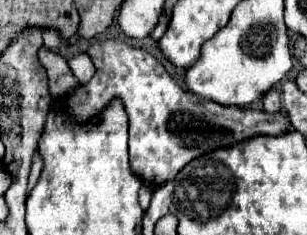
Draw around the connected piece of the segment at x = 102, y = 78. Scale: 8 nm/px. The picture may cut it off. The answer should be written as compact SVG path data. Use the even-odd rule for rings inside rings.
M107 40L95 42L87 52L93 58L97 72L87 84L61 98L61 106L75 118L81 118L85 122L87 118L101 114L101 110L115 96L121 98L129 114L131 170L153 186L173 180L175 174L185 166L185 162L191 162L205 152L233 146L235 142L241 142L255 134L279 136L289 132L291 128L289 116L283 112L269 114L261 110L243 110L231 106L225 108L217 102L203 100L187 90L181 90L167 74L163 64L159 64L145 50L131 48L117 40Z

